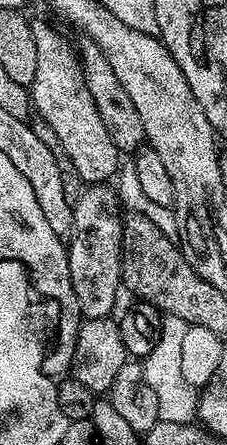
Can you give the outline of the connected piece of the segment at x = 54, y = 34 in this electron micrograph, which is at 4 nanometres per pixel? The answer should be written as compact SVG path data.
M35 21L31 26L33 43L37 43L37 75L33 75L33 83L29 87L34 112L42 121L53 127L57 139L61 139L63 153L73 159L73 167L77 167L77 175L81 175L84 183L107 183L116 176L121 164L121 151L109 139L109 131L105 131L105 123L101 123L101 115L93 103L93 95L89 95L89 87L83 78L83 66L79 64L79 54L74 44L70 45L57 30L43 21Z

